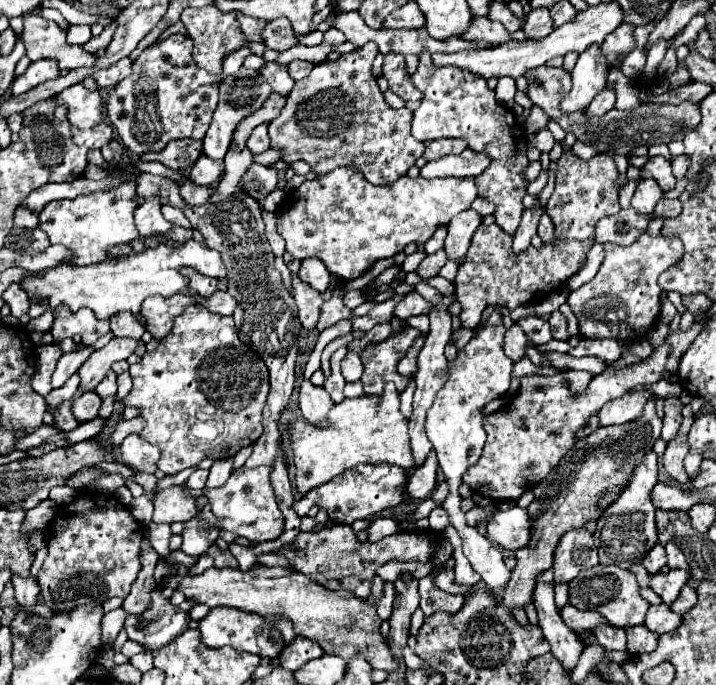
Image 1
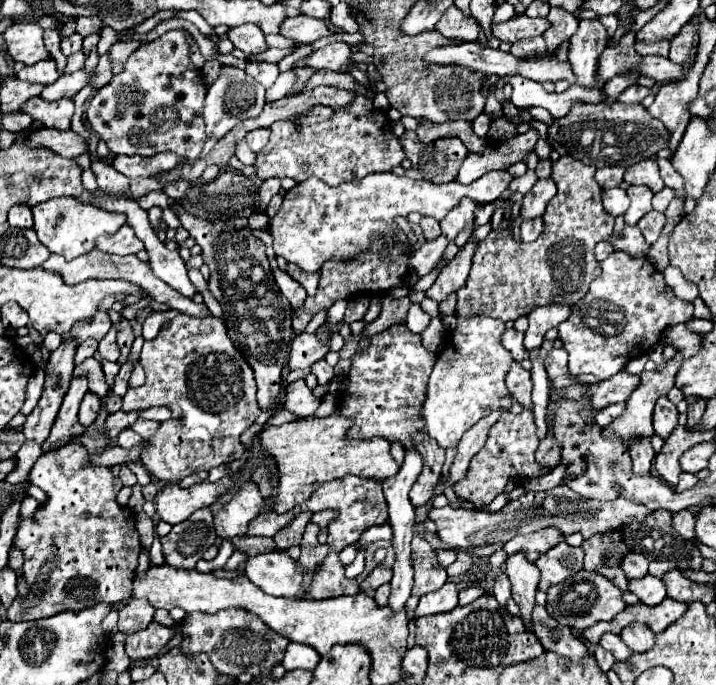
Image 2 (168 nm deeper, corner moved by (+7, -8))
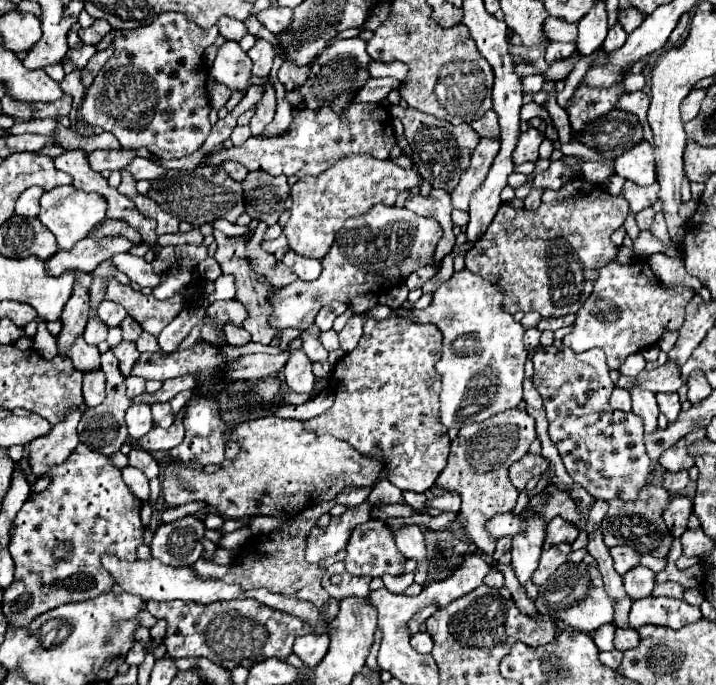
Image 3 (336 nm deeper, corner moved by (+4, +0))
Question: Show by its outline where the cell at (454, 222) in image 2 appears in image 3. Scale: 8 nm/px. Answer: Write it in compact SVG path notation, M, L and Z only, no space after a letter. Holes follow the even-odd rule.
M482 137L480 143L476 145L474 153L472 153L470 169L460 177L458 187L452 191L452 205L456 209L468 211L468 201L470 201L474 189L478 185L482 185L482 181L486 179L486 173L488 173L488 169L492 165L496 153L498 153L498 139Z

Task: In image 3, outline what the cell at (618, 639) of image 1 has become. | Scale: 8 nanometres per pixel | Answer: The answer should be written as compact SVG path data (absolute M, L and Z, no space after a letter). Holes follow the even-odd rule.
M602 651L600 653L600 661L606 665L606 667L610 667L610 669L616 669L618 665L620 665L620 661L622 661L622 653L620 651Z

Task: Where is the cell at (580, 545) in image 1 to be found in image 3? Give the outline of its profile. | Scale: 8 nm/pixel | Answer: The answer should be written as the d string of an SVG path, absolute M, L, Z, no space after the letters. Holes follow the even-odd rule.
M556 545L554 549L542 551L538 569L536 569L534 575L532 575L532 583L534 583L534 585L542 585L542 583L550 577L550 573L554 573L554 569L558 569L558 565L566 563L566 555L568 555L570 551L572 551L570 545Z

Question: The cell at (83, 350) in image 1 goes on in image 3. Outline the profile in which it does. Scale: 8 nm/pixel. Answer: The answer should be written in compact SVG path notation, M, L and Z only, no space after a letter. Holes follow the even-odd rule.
M90 317L90 319L88 319L88 325L86 325L86 331L84 331L86 343L98 345L98 343L106 341L106 335L108 335L106 323L104 323L100 317Z

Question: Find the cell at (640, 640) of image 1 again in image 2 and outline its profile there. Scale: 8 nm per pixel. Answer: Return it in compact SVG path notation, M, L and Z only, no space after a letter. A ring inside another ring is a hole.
M605 633L605 635L601 637L601 645L603 645L617 661L627 661L627 659L633 655L633 651L627 649L627 645L623 643L621 635L615 635L615 633Z

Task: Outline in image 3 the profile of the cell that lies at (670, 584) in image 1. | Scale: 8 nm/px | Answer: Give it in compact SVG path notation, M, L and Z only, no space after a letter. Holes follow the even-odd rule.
M638 565L636 569L630 569L626 575L622 575L622 579L624 579L624 589L630 599L642 599L642 597L652 595L654 571L650 571L648 567Z

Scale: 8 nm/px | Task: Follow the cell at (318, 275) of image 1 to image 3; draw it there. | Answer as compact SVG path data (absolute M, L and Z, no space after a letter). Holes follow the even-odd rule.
M288 251L284 257L282 257L282 263L286 267L290 267L302 281L314 281L322 267L320 267L320 261L318 259L306 259L294 251Z

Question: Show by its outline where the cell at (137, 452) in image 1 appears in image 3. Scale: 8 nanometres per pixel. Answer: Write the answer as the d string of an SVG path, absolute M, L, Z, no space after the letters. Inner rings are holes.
M132 403L130 409L126 411L126 423L128 423L128 433L134 439L140 439L146 435L154 423L152 423L152 411L148 403Z

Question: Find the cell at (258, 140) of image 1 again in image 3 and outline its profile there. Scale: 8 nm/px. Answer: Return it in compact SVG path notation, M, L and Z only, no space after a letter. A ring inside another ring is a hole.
M262 85L264 87L264 95L262 99L254 105L254 117L250 121L250 129L252 135L260 135L262 129L274 119L274 111L276 111L276 95L274 95L274 87L272 85Z

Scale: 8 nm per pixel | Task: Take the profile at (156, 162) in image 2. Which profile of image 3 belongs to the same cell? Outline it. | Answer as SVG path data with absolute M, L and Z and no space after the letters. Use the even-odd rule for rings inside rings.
M108 149L108 151L92 151L88 153L88 163L90 163L90 169L92 171L116 171L116 169L124 169L126 163L130 163L132 159L136 157L136 153L132 149L122 149L122 151L114 151L114 149Z

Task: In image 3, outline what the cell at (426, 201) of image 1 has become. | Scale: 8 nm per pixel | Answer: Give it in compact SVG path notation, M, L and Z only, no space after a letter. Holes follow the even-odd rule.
M362 153L342 157L334 167L318 177L304 177L292 185L292 217L284 227L290 249L304 257L322 259L334 243L334 235L342 229L348 217L366 213L370 207L384 203L394 205L400 191L414 191L420 187L422 177L410 169L398 167L392 159L374 159Z

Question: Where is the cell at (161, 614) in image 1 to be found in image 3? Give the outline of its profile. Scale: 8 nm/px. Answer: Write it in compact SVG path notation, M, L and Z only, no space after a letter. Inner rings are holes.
M136 643L134 649L132 649L132 651L128 653L128 657L126 657L126 663L128 663L130 667L138 667L142 661L144 661L144 645L142 645L142 643Z

